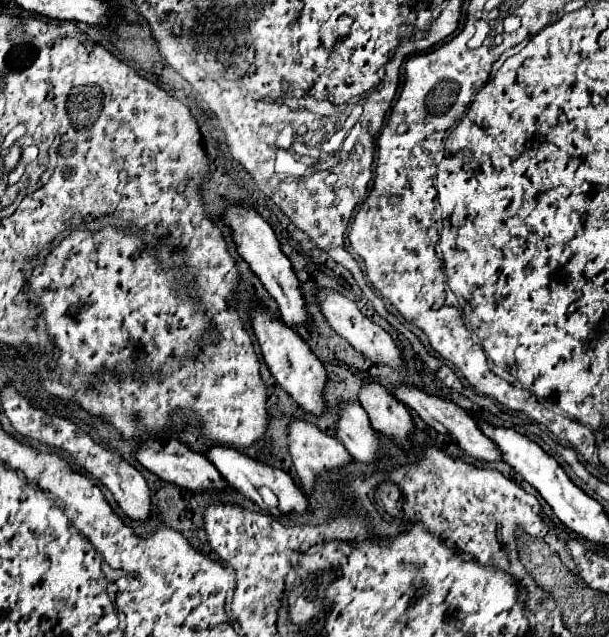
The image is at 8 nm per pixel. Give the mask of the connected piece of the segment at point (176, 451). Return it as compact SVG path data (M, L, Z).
M147 441L137 451L137 459L145 469L155 473L163 481L177 483L179 487L185 487L191 491L209 491L209 489L223 491L223 489L227 489L227 481L221 477L221 473L215 467L211 467L211 461L205 455L193 453L191 449L187 449L185 445L181 445L177 441L163 441L163 443Z

